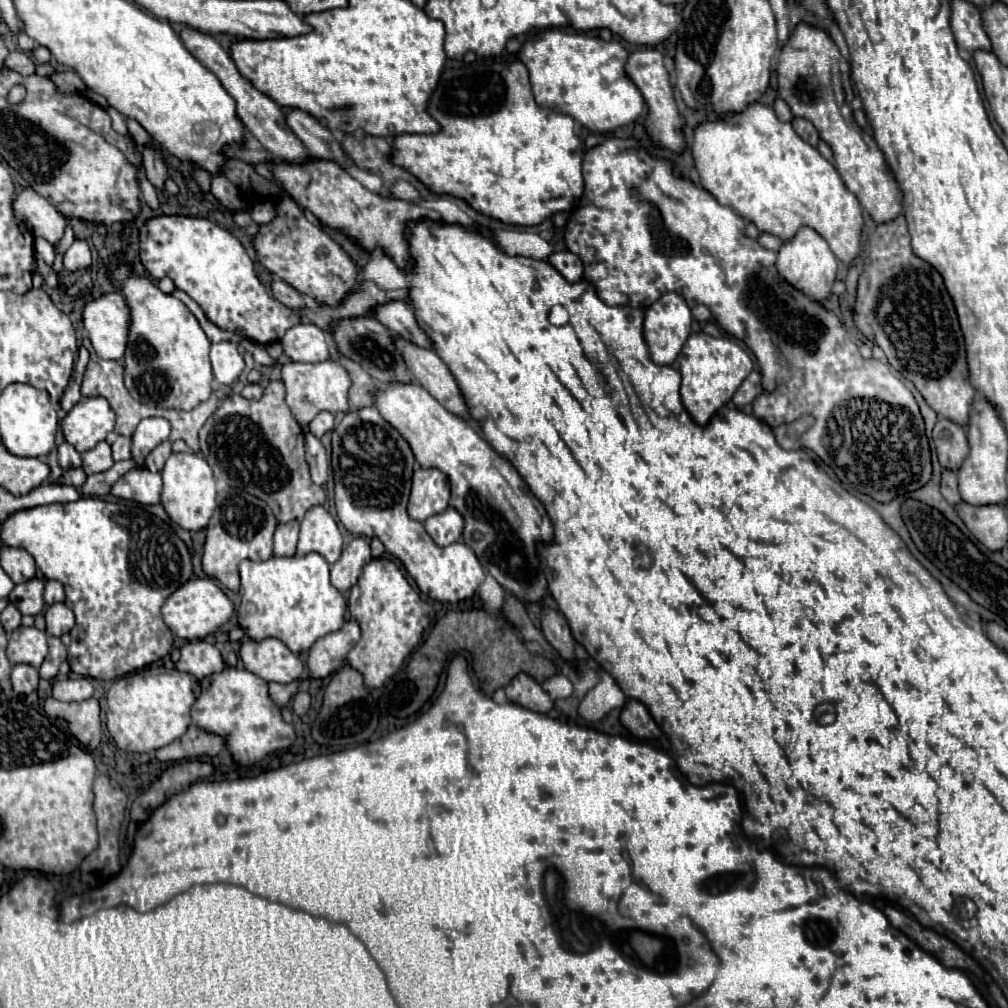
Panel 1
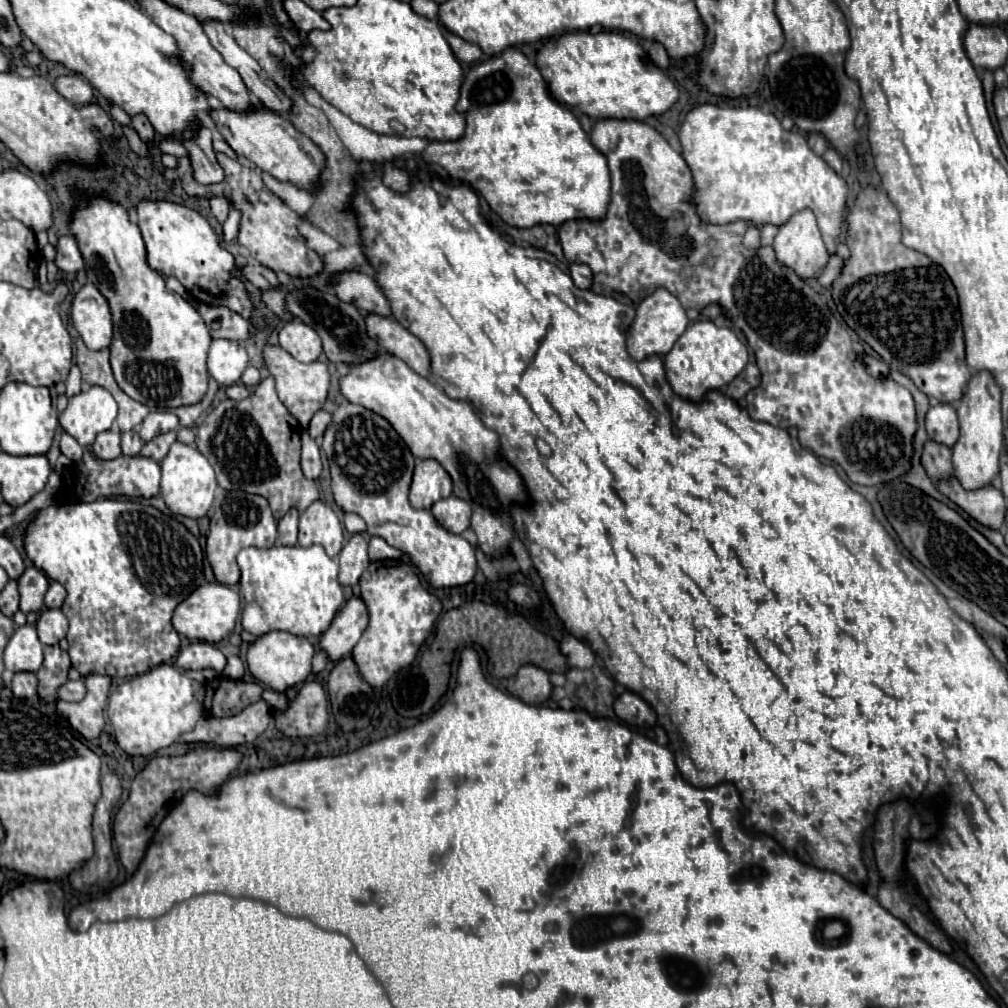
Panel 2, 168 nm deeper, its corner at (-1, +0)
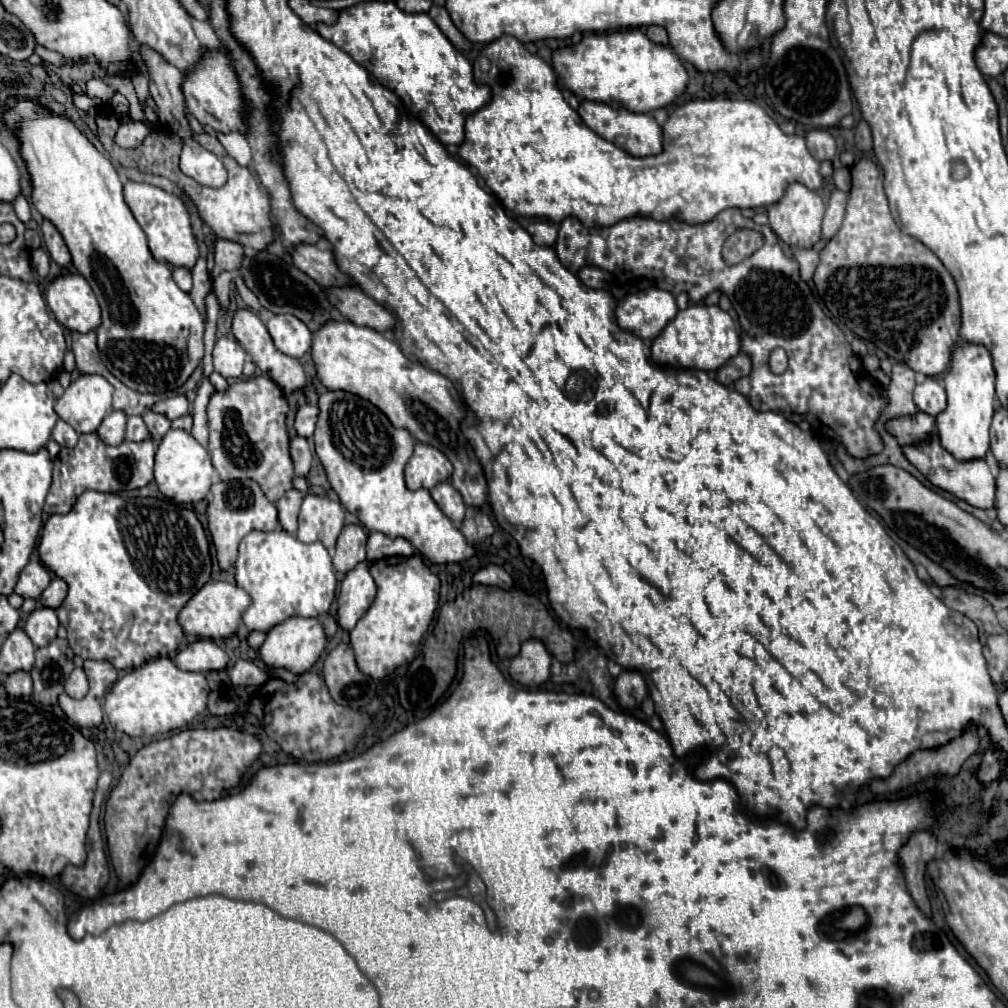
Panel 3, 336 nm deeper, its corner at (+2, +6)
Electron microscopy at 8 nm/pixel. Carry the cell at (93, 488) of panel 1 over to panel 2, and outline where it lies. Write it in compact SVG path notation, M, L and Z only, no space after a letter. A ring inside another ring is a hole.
M168 431L168 433L156 435L152 441L148 441L148 443L142 447L140 455L152 457L154 461L162 461L174 441L176 441L176 431Z

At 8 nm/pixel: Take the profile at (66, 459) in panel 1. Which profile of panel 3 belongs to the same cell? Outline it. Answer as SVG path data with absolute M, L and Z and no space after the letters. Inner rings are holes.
M57 421L57 425L55 425L55 429L53 429L53 439L61 445L61 447L69 447L69 449L73 449L75 445L77 445L77 439L79 439L79 435L75 433L75 429L69 425L69 423L65 423L65 421Z

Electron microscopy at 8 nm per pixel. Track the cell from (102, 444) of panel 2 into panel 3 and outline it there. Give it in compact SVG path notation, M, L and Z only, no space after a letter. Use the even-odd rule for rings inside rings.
M111 411L103 423L97 429L97 435L101 441L109 443L109 445L117 445L123 443L125 437L125 423L127 423L127 415L121 415L121 411Z

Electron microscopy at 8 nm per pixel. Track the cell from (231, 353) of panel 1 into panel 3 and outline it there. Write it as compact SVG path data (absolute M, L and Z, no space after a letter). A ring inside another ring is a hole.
M219 337L213 349L213 365L215 371L221 373L225 379L237 379L243 373L247 353L237 343L235 337Z

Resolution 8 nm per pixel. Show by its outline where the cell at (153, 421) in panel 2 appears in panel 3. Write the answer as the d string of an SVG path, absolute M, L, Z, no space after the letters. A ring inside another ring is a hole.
M177 395L177 397L171 397L171 399L165 399L165 401L159 401L153 405L153 411L155 413L161 413L165 415L167 419L177 419L181 415L187 415L189 411L189 401L185 395Z

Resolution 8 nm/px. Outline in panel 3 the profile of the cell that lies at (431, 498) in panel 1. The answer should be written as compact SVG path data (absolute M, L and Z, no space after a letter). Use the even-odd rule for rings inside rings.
M415 443L415 453L405 467L407 489L433 489L437 483L443 483L451 477L453 465L449 459L431 445Z

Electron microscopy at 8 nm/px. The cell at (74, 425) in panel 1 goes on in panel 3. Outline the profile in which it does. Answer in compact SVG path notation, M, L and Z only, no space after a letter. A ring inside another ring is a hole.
M81 375L75 381L71 381L71 385L65 389L63 397L57 399L55 413L59 415L59 419L69 423L77 433L93 433L101 425L103 417L107 413L111 413L111 399L113 399L113 387L105 377Z

